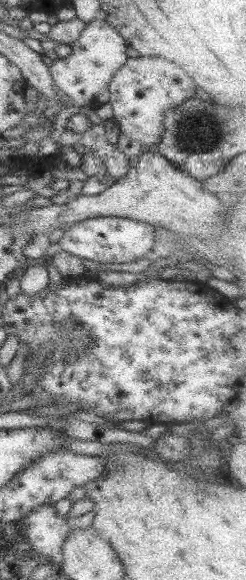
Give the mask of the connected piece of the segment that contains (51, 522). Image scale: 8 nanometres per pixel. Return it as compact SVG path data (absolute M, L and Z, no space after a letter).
M54 504L31 511L20 520L20 528L27 536L31 548L40 552L40 556L57 564L64 561L62 546L72 529L66 517L57 516Z

